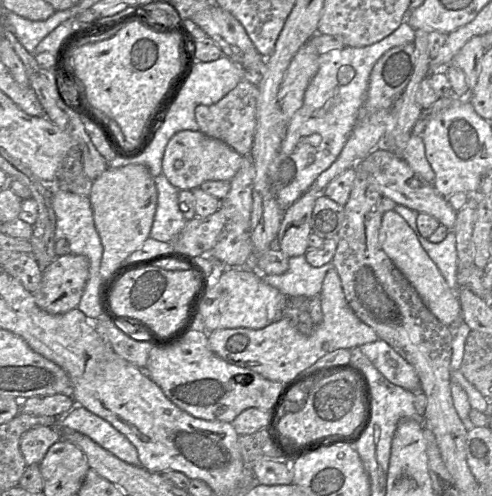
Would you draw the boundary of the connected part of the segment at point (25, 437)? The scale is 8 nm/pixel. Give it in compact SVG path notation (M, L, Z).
M38 426L26 431L20 438L20 450L27 466L39 465L48 449L60 438L55 427Z

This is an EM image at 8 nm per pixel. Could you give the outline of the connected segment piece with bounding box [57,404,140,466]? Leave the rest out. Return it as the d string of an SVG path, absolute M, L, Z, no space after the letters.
M75 405L64 416L57 416L58 425L79 432L120 460L140 466L134 445L109 422L91 413L80 405Z

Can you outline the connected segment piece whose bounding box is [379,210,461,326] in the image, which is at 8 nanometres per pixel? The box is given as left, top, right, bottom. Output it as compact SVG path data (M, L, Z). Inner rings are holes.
M389 210L383 214L379 241L383 251L415 288L424 304L441 323L450 326L461 318L461 305L457 293L449 287L436 264L423 249L413 229L394 210Z

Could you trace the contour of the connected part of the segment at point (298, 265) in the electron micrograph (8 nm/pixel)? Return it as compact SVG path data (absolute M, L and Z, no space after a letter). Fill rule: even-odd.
M305 255L289 258L288 270L280 275L262 275L263 280L287 297L320 296L326 273L333 269L332 262L321 267L311 266Z

